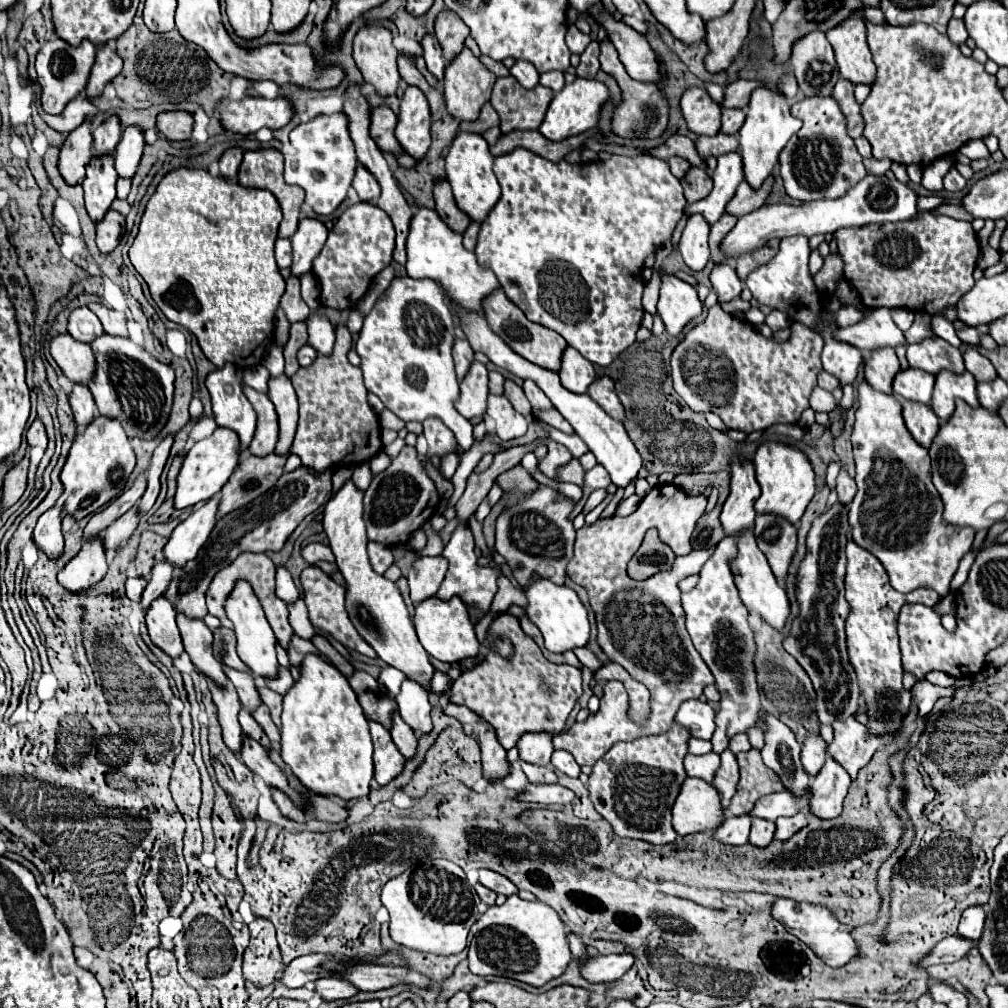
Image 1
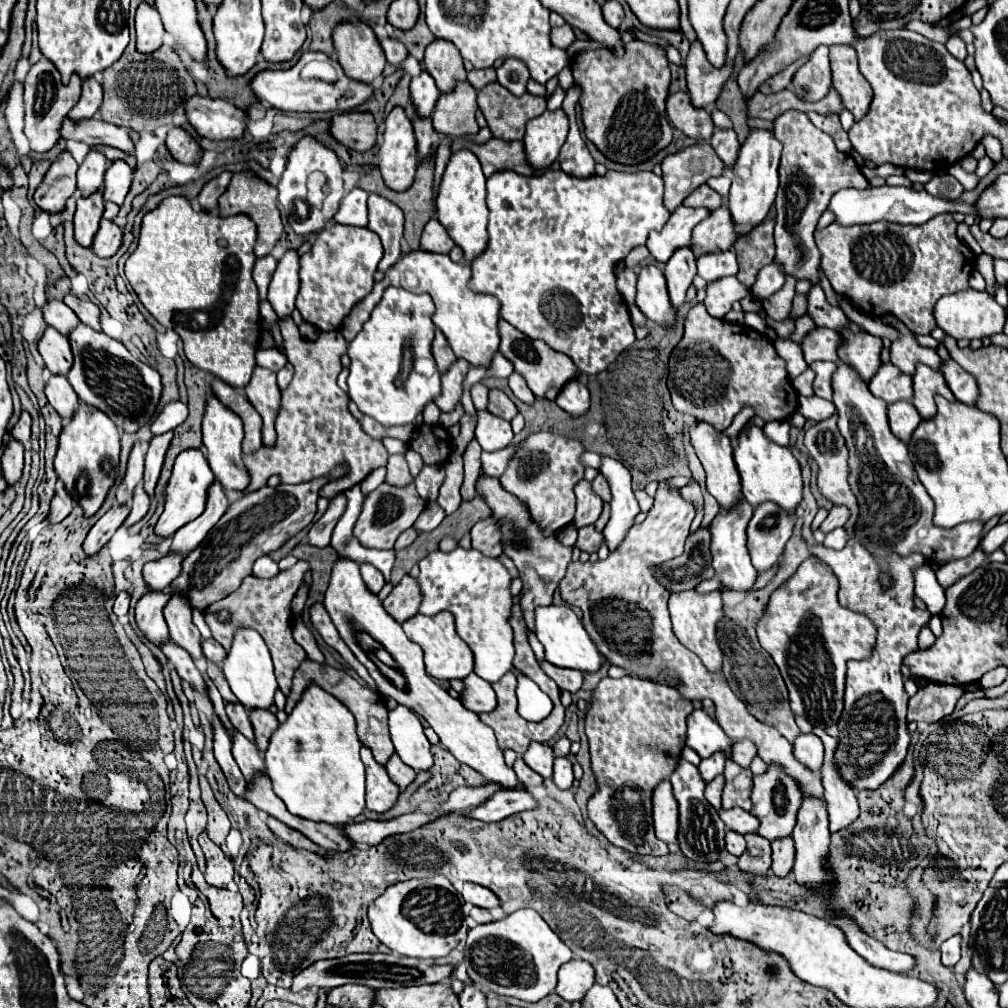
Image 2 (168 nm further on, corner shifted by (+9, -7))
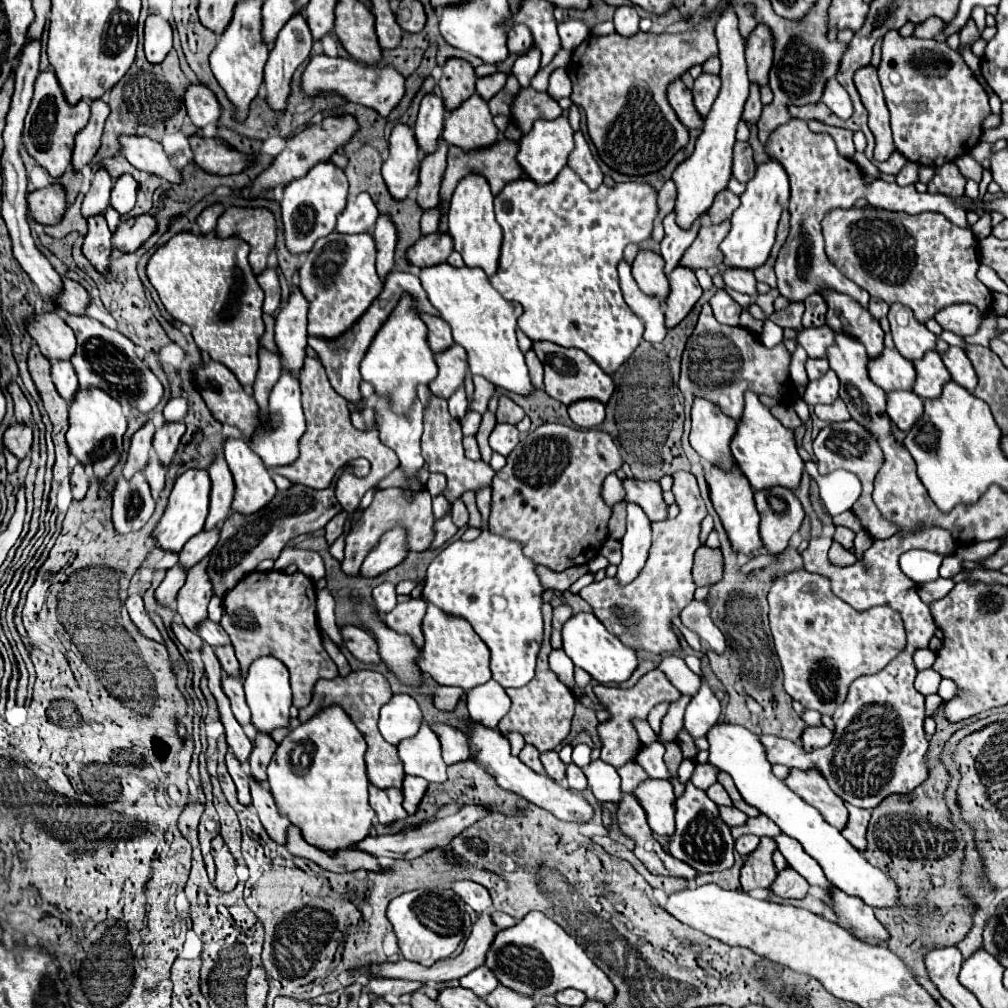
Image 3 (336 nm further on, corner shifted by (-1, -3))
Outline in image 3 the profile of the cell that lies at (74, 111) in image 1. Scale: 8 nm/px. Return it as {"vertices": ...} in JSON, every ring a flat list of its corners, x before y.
{"vertices":[[122,135,122,139,118,141,122,143,122,155,136,169,156,173,170,183,180,183,180,171,172,167,168,155,158,141,152,141,146,135]]}

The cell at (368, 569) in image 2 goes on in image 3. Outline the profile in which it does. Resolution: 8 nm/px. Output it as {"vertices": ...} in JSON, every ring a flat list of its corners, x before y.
{"vertices":[[384,581,380,585,374,587,372,591,372,597,374,597,374,603,378,607,380,613,388,613,394,605,396,605,396,591,394,591,394,583,390,581]]}

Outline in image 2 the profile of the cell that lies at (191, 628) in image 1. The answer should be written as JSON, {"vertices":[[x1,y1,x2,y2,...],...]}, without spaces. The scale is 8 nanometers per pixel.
{"vertices":[[176,591,164,607,164,617,170,629,170,639,174,643,180,643,180,647,184,647,192,655,192,659,200,659,200,631,192,623,192,607,188,599]]}

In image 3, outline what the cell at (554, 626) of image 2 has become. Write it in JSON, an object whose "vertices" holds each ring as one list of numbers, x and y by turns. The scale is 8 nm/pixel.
{"vertices":[[576,613,562,627,562,647,576,667,588,671,598,683,622,683,636,669,636,651,622,645,592,613]]}

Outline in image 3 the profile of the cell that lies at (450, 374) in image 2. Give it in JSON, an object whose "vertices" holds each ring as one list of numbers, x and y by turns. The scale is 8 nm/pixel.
{"vertices":[[452,345,448,351,436,355,438,363,438,379,434,379,428,387,436,397,448,399,458,387,464,385,464,377,468,373,466,349,460,345]]}

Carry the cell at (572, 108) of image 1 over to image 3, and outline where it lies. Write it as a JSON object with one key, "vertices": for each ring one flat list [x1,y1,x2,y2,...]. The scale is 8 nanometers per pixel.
{"vertices":[[560,115,558,119,552,121,536,121,532,131,520,139,520,151,518,151,518,163,524,167,526,175,532,177,536,183,548,183,552,181,560,169,566,165,566,159,570,151,574,149,574,139,572,139,572,127,566,115]]}

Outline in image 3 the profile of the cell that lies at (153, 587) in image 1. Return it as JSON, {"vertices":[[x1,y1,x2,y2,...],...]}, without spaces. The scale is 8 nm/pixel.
{"vertices":[[218,529,212,531,200,531,198,535,194,535,194,539,190,539,186,543,186,547,182,547,182,551,178,553,178,563,184,569,190,569,192,565,200,563,200,559,204,559,216,545,218,541]]}

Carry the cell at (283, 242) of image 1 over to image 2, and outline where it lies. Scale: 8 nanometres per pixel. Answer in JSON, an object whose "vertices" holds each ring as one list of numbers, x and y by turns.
{"vertices":[[266,255,262,259,258,259,254,263,254,269,252,269,252,279,260,291,260,301,266,301,266,295,268,295,268,285,270,285,270,279,276,271,276,259,272,255]]}

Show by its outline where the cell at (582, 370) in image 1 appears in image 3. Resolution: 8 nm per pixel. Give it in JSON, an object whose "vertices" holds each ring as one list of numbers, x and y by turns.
{"vertices":[[580,399,568,407,568,413,570,419,582,429,592,429,604,421,604,405,596,399]]}

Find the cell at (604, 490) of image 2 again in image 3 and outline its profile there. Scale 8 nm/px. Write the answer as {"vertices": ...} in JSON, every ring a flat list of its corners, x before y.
{"vertices":[[632,477,622,479,622,487,626,491,626,501,638,503,650,521,666,519,666,503,662,499,662,489,658,481,638,481]]}

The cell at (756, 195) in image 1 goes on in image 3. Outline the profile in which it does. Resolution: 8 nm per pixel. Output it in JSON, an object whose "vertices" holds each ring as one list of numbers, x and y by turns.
{"vertices":[[722,221,718,225,704,223,698,231,698,237,694,243,686,249,680,263,690,269,708,269,708,267,720,267,722,265,722,251,718,251,718,245,730,231,730,221]]}

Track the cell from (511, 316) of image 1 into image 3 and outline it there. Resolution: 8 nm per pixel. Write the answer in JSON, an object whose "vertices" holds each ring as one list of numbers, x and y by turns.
{"vertices":[[534,343,534,353,538,355,538,359,544,365,544,389,550,397,562,401,564,405,570,405,578,399,598,399,602,403,606,403,614,391,614,383,610,379,610,375,606,375,584,351,578,349,564,349,558,347,556,343]]}

